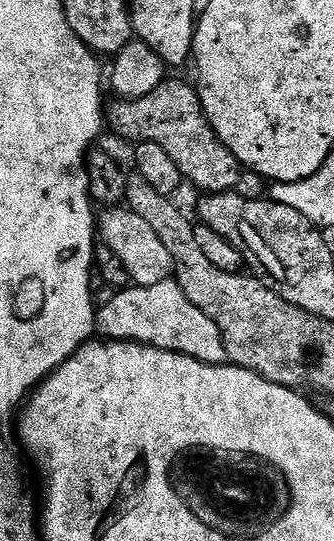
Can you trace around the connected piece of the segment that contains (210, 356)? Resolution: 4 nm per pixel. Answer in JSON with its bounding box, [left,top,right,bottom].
[95,280,227,366]

